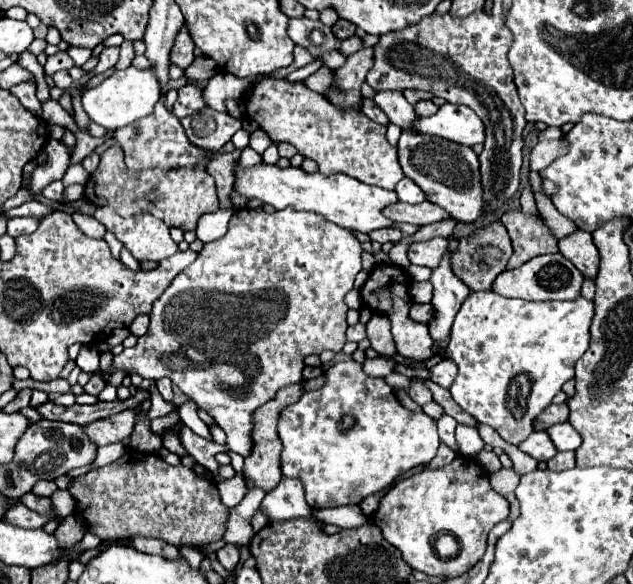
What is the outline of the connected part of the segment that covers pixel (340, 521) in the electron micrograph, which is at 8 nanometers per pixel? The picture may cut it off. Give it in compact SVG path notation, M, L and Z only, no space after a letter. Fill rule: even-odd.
M341 506L329 510L311 510L311 516L321 524L335 524L339 528L355 528L367 522L359 506Z

